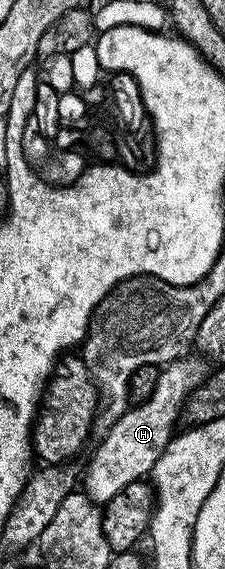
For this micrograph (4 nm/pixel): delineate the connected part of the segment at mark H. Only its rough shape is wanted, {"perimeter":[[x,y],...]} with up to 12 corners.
{"perimeter":[[161,368],[147,402],[100,437],[83,490],[103,506],[156,469],[207,368]]}

